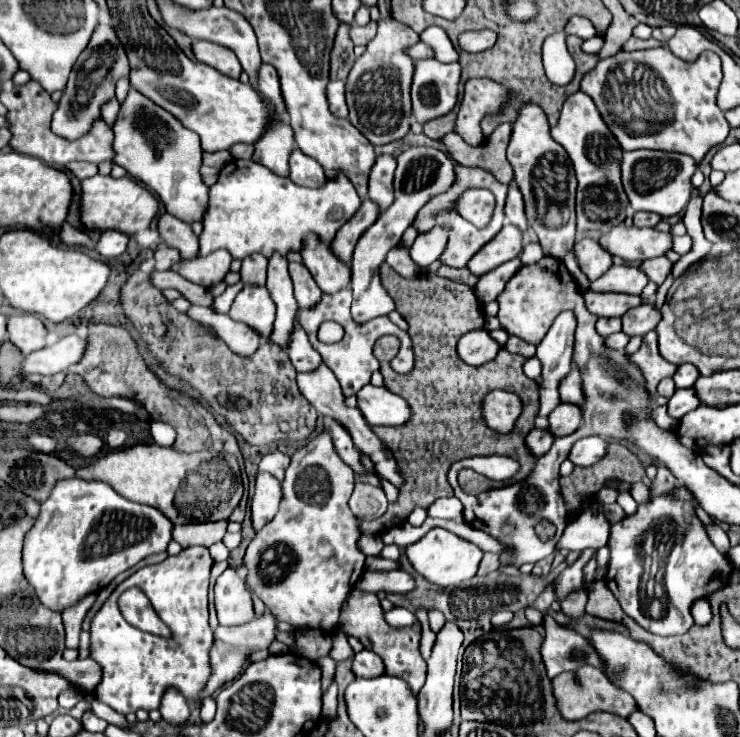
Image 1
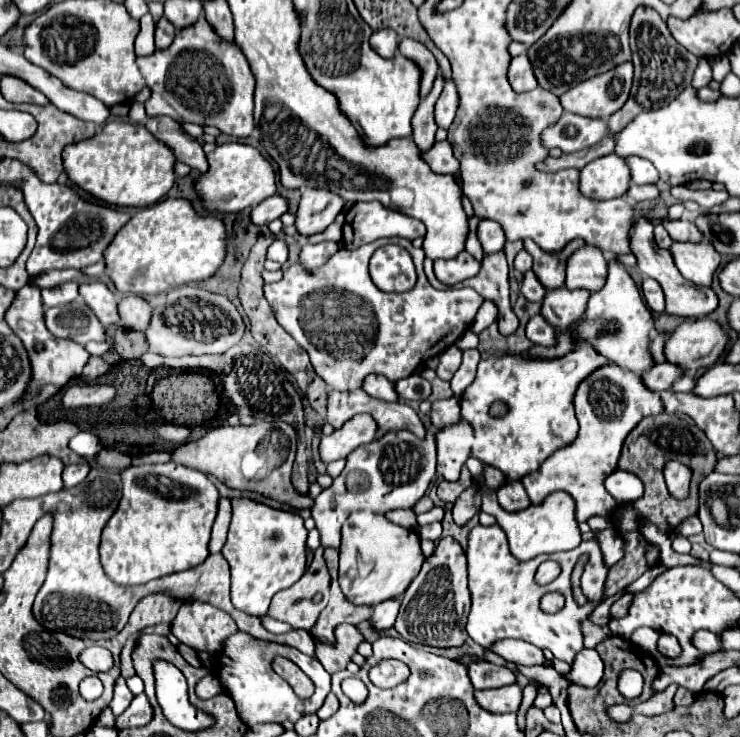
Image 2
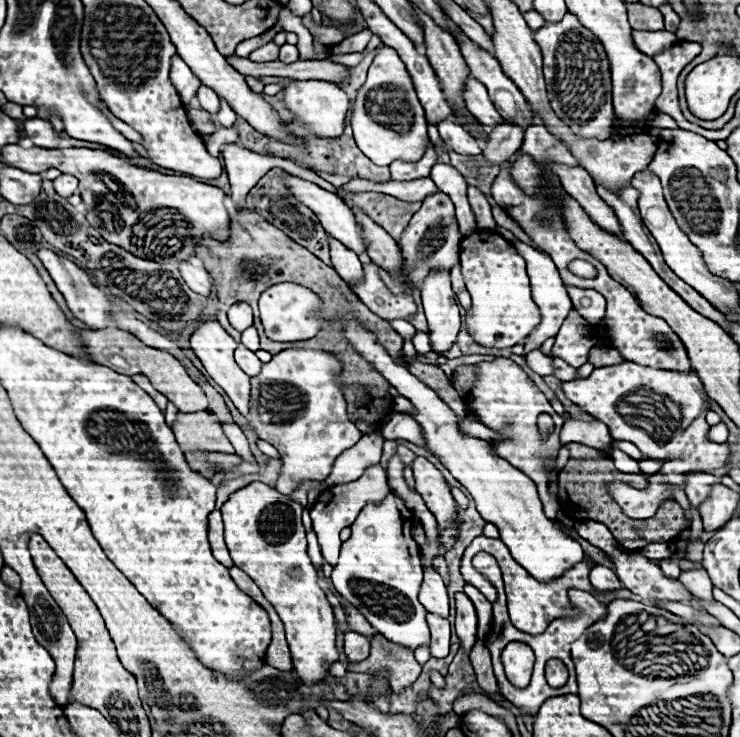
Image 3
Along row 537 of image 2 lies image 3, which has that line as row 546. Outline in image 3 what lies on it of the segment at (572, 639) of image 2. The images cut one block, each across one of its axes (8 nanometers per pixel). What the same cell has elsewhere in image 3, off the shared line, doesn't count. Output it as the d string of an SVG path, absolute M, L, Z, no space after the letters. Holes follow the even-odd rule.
M478 536L478 538L466 548L466 552L464 552L464 556L462 556L462 574L464 574L464 580L466 580L468 584L472 584L478 588L491 603L494 603L497 598L496 589L482 574L477 572L472 565L472 558L474 558L478 552L488 552L488 554L498 560L498 564L500 564L500 568L502 568L502 576L504 576L510 620L512 620L512 624L514 624L518 630L522 630L522 632L526 632L526 634L542 634L542 632L546 630L548 622L552 622L552 618L577 616L579 614L579 611L572 610L572 606L570 606L570 602L568 602L566 590L569 588L577 588L587 592L593 591L589 580L590 566L588 566L588 562L582 562L580 566L574 566L572 570L568 570L568 574L564 574L564 578L556 578L556 582L544 584L544 582L536 582L522 566L518 566L518 564L512 560L512 556L508 554L508 548L504 546L504 542L494 540L494 538L486 538L486 536Z

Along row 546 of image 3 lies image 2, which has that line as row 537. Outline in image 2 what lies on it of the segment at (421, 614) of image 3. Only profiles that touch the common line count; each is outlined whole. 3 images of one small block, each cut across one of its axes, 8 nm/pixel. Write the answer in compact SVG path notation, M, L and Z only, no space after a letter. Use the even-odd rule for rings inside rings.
M354 512L342 526L342 544L340 544L340 588L344 596L352 604L366 604L376 606L376 602L384 602L388 598L394 598L396 594L404 594L408 584L416 578L420 572L420 566L424 562L424 554L420 550L420 538L414 530L408 530L404 526L392 524L384 514L374 512Z

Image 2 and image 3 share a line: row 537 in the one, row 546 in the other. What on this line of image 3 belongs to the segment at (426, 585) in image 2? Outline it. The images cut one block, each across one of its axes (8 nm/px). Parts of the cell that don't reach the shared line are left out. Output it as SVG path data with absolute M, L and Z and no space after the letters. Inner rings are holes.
M418 456L412 462L412 472L416 480L416 492L422 496L430 512L438 520L438 532L440 532L440 542L446 546L446 550L452 548L456 542L454 536L458 536L454 528L454 518L456 518L456 502L450 494L450 488L446 480L442 478L440 470L436 470L426 458Z

